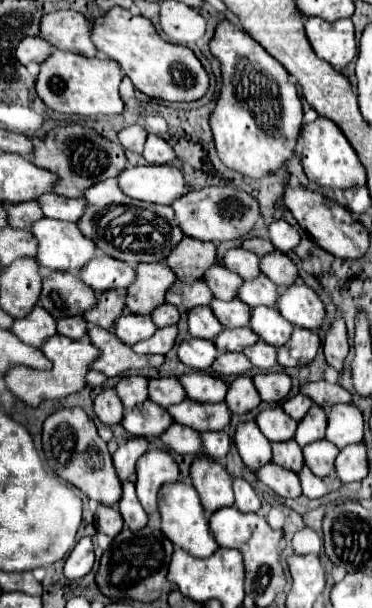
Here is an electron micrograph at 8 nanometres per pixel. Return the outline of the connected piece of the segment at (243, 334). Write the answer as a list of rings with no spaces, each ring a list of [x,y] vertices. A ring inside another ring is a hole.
[[[225,328],[213,342],[219,352],[243,352],[243,348],[255,344],[257,340],[259,336],[255,336],[251,328],[235,328],[235,330]]]

